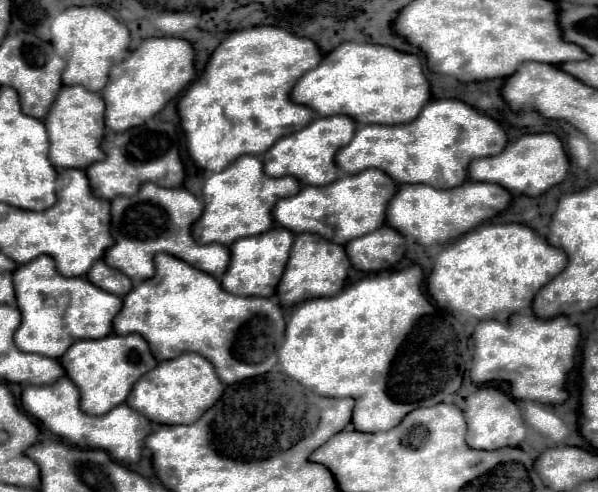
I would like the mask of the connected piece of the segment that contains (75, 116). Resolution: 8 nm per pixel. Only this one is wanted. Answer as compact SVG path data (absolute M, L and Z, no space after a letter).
M63 86L51 104L43 124L49 136L49 160L55 168L79 168L85 170L89 164L101 160L101 138L105 134L103 124L105 104L101 96L85 90L83 86Z

